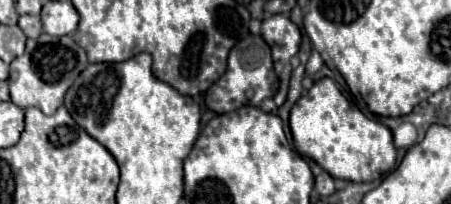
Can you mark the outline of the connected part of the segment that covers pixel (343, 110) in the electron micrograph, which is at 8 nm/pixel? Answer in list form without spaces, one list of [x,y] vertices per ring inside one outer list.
[[[330,77],[318,79],[312,89],[302,93],[290,111],[290,129],[296,149],[314,159],[324,171],[336,179],[346,179],[354,183],[380,179],[396,165],[396,147],[392,141],[392,131],[368,119],[354,103],[350,93],[340,87]]]

